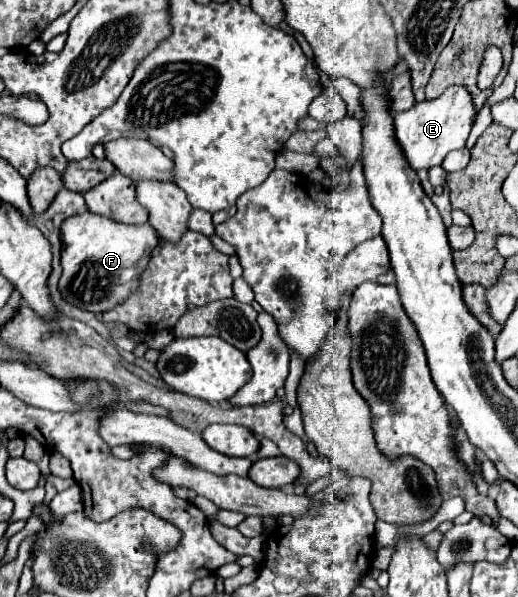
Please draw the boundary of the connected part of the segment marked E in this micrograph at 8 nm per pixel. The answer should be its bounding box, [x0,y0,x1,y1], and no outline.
[395,85,477,169]

